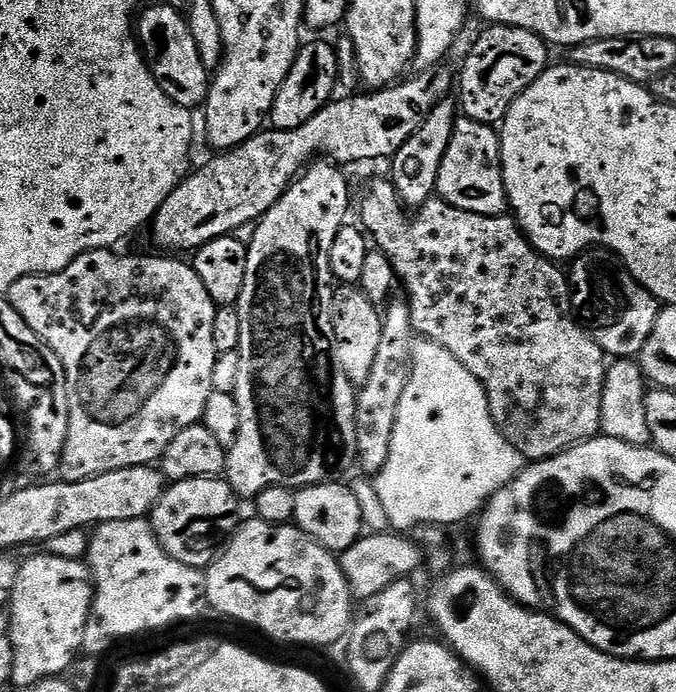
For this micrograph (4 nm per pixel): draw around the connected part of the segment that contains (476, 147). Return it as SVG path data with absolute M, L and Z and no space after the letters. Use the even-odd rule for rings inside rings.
M457 119L450 146L446 146L446 158L442 158L442 170L438 170L436 192L439 199L470 214L503 216L509 211L500 161L500 134L493 125Z

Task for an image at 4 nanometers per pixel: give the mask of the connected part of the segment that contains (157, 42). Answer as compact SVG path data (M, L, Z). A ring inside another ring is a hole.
M151 4L139 13L134 32L152 76L175 107L181 110L199 109L208 98L210 74L206 66L202 66L198 42L194 42L194 34L190 34L185 13L175 12L168 4Z

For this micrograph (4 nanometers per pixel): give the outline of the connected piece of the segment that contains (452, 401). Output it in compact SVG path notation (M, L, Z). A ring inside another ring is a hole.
M417 339L412 345L412 373L406 382L406 394L398 406L398 422L394 422L394 438L390 442L390 458L374 478L376 496L384 516L393 524L397 533L408 534L423 524L449 526L460 524L477 515L492 499L495 492L502 490L515 480L526 467L524 455L496 429L490 414L486 390L442 346L433 340Z

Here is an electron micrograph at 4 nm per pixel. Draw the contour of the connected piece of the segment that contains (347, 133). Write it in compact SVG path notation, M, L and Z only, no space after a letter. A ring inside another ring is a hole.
M443 63L434 64L427 70L417 71L413 80L401 79L389 87L369 91L369 96L356 96L353 100L333 98L325 108L318 110L318 114L314 114L314 118L294 130L261 130L227 154L216 154L209 164L202 165L196 173L193 171L185 175L152 217L150 229L152 228L152 236L160 247L157 249L171 250L176 254L191 253L214 238L230 236L239 233L239 228L247 229L255 225L276 205L278 198L286 194L293 180L317 158L327 158L340 166L360 164L363 160L387 161L395 152L402 150L409 138L424 125L424 119L430 114L430 110L453 95L454 74L452 78L451 70L444 67Z

